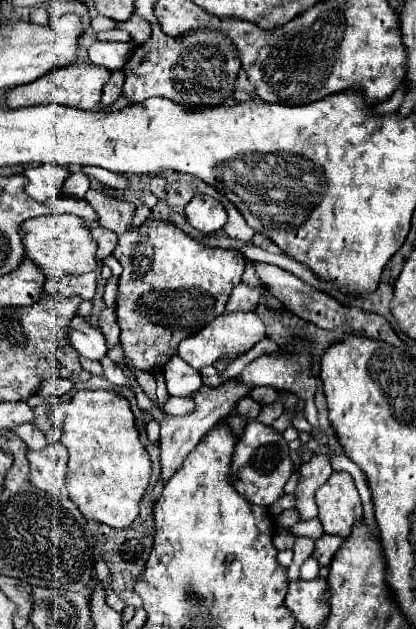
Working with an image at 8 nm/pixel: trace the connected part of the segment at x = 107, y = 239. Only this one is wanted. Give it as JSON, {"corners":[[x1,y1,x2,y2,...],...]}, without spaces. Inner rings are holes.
{"corners":[[94,227,92,235,94,235,94,239,98,241,96,257,98,257,98,261,104,261,106,257,112,255,112,249,114,249,116,243,118,243,118,235,116,235,114,231,110,231,110,229,104,229,104,227]]}

